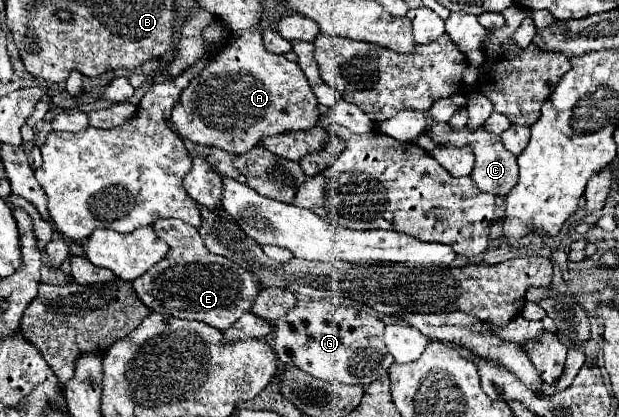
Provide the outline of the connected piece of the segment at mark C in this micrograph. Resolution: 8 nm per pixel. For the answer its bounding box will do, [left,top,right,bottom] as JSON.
[425,122,517,196]

